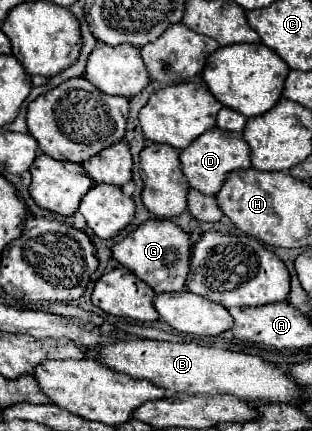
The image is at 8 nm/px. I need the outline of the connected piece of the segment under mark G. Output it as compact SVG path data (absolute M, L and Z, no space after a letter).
M146 220L124 240L116 242L112 252L124 268L144 280L156 294L186 290L186 276L190 270L190 236L172 220Z

